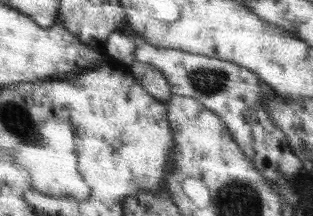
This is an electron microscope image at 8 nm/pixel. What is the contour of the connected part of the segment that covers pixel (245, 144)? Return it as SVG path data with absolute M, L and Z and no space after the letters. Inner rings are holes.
M138 43L134 50L135 66L147 65L166 77L172 96L184 96L199 101L209 112L224 122L235 144L244 152L254 168L262 174L262 150L288 150L285 135L276 128L263 108L265 98L275 98L276 92L256 73L228 60L186 52L178 48L151 47Z

